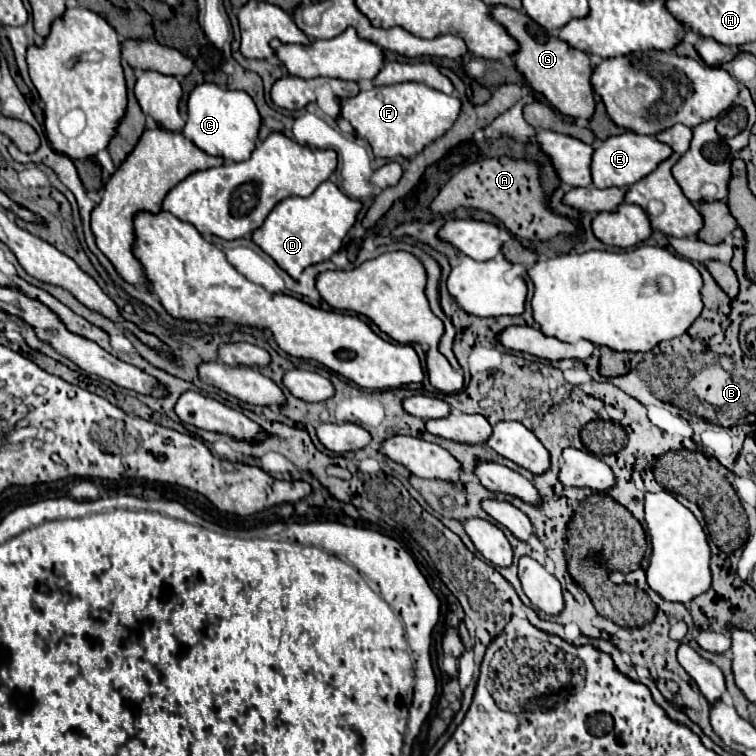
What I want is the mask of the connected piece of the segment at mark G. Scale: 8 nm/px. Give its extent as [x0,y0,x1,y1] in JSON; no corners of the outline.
[490,4,594,120]

